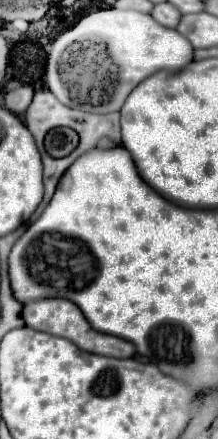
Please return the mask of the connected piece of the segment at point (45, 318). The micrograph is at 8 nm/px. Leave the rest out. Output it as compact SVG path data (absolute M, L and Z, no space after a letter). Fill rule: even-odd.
M50 297L50 299L36 299L36 301L28 301L22 307L22 319L26 321L26 327L36 329L36 331L46 331L50 335L56 337L64 337L68 341L72 341L74 345L78 345L82 351L88 353L96 353L96 355L108 355L108 357L132 357L134 355L134 345L114 337L114 335L106 335L100 331L94 331L86 317L82 315L82 311L78 309L78 305L74 305L68 299L58 299L58 297ZM122 347L122 349L120 349Z

